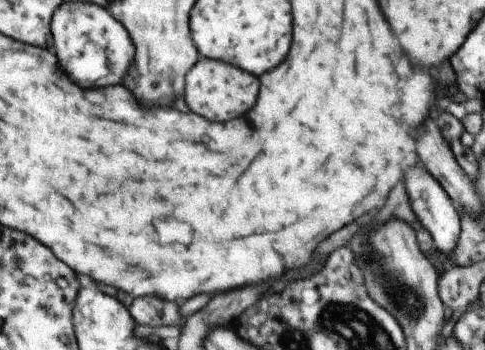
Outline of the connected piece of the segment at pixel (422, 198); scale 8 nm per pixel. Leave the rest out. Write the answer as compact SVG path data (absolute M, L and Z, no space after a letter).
M420 167L408 169L408 175L404 179L404 187L406 187L414 215L418 217L421 227L426 229L432 238L433 248L444 257L444 260L450 260L458 233L461 232L461 219L458 217L458 210L454 209L450 198L442 191L442 187L432 179L432 175L428 175Z

